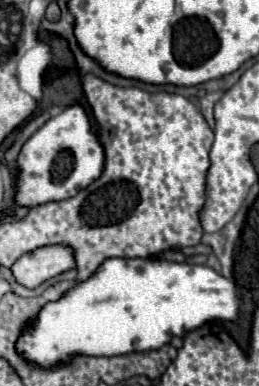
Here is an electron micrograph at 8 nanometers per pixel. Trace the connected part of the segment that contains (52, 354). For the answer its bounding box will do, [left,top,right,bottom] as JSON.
[16,259,240,367]

